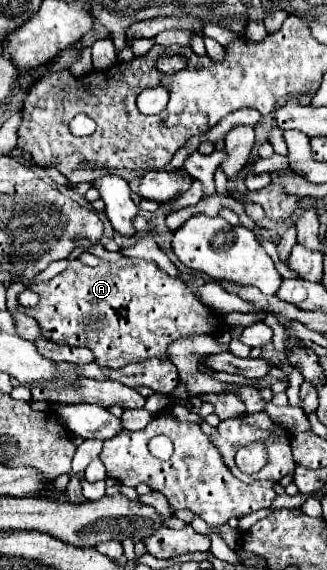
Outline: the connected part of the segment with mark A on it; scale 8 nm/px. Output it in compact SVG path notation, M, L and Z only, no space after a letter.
M122 257L114 265L102 263L96 267L82 265L80 261L70 261L60 275L46 283L30 285L30 289L40 297L40 301L34 307L22 307L22 311L38 321L42 337L58 345L88 347L92 349L96 363L110 369L120 369L128 363L140 363L146 359L168 359L168 345L172 341L192 335L216 337L224 325L222 317L202 305L184 281L170 277L154 261L144 259Z

